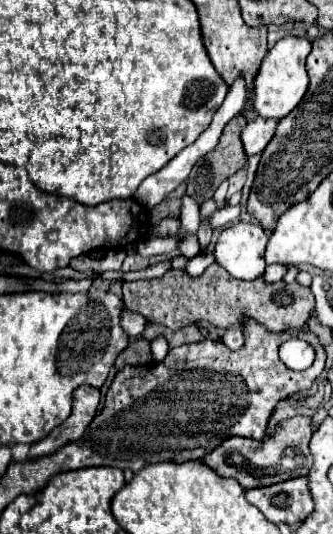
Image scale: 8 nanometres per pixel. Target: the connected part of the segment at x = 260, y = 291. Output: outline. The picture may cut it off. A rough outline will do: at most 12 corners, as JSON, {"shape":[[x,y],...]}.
{"shape":[[220,265],[122,283],[124,305],[168,329],[254,319],[300,329],[314,295],[238,281]]}

